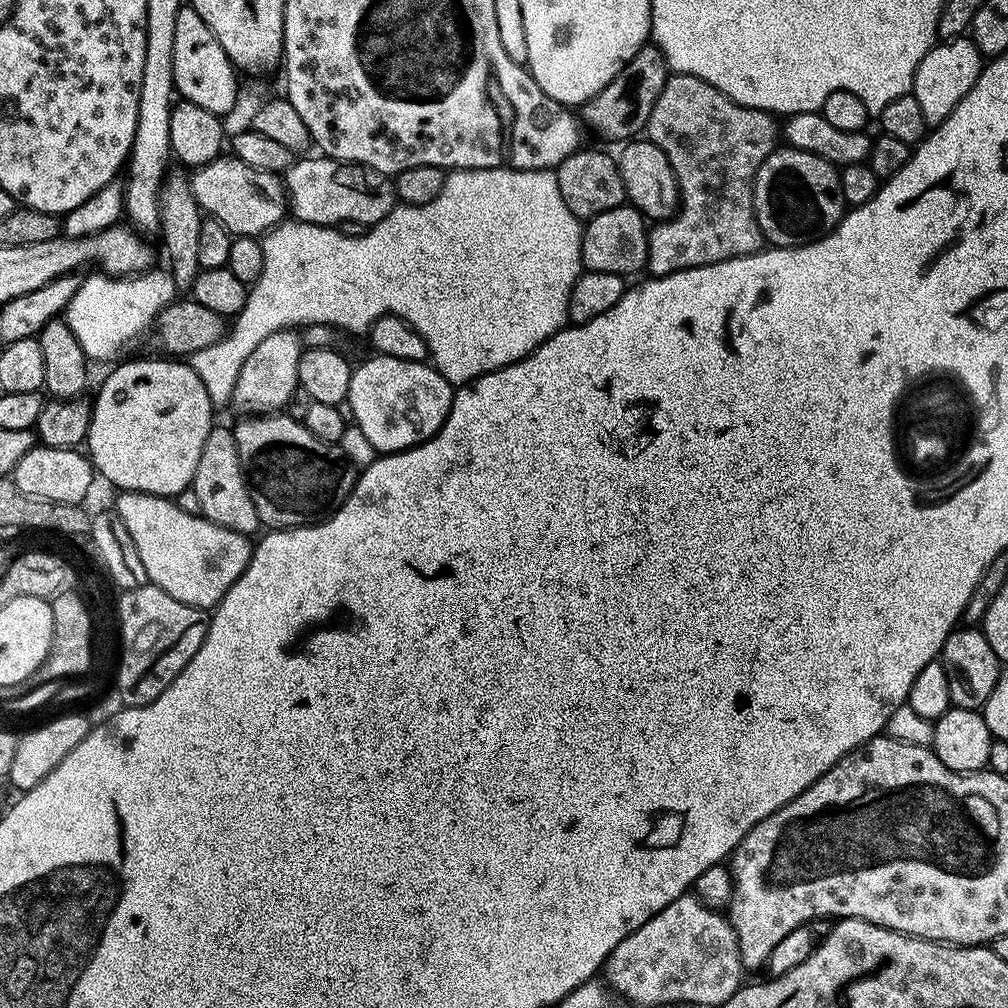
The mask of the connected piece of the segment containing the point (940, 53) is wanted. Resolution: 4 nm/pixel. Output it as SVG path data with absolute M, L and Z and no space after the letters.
M967 35L933 44L931 50L918 62L918 70L912 76L910 95L918 102L922 110L925 125L938 126L970 94L974 82L978 82L982 57L975 42Z

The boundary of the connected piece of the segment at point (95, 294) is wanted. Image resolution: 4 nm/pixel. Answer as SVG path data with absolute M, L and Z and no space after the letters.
M149 270L143 274L137 274L131 278L117 278L107 274L95 274L87 280L81 279L78 294L68 303L66 309L66 321L74 338L81 344L87 359L94 360L112 360L115 361L120 351L127 346L131 340L136 340L144 331L149 331L150 325L159 316L161 310L173 300L177 299L178 289L176 283L172 280L167 271L156 272Z

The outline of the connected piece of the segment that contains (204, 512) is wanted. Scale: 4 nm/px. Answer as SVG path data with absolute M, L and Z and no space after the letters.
M214 426L206 434L206 442L202 442L202 454L198 458L198 470L194 470L190 491L198 497L198 502L202 505L200 515L204 519L245 534L252 534L255 528L261 527L258 510L248 489L248 479L244 477L242 462L238 458L236 434L231 427Z

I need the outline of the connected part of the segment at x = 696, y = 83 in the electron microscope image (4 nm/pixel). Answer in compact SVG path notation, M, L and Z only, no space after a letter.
M669 75L662 86L662 94L658 94L658 100L654 102L654 110L650 110L646 136L654 141L662 154L666 154L674 170L680 187L680 207L672 219L651 225L646 268L653 277L669 276L698 266L710 266L730 258L753 256L761 251L765 239L756 221L754 182L758 166L762 166L764 159L777 147L778 124L775 122L773 113L735 104L730 97L702 78Z

